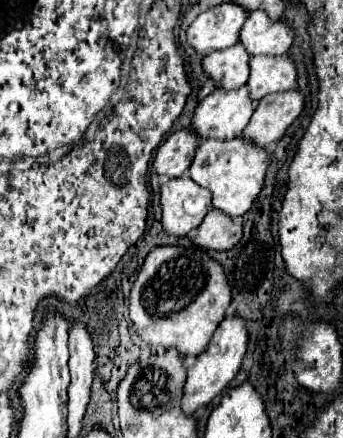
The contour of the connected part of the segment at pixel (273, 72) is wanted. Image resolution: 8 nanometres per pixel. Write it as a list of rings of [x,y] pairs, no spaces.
[[[256,55],[250,59],[248,89],[254,101],[268,93],[280,93],[296,87],[296,65],[290,55]]]

